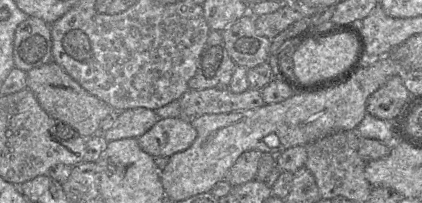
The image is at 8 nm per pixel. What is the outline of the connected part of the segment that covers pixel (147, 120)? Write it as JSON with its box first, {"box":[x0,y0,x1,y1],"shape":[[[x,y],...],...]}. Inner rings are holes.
{"box":[103,108,160,142],"shape":[[[133,108],[121,111],[114,125],[103,135],[110,142],[124,138],[138,139],[150,130],[160,118],[147,108]]]}

